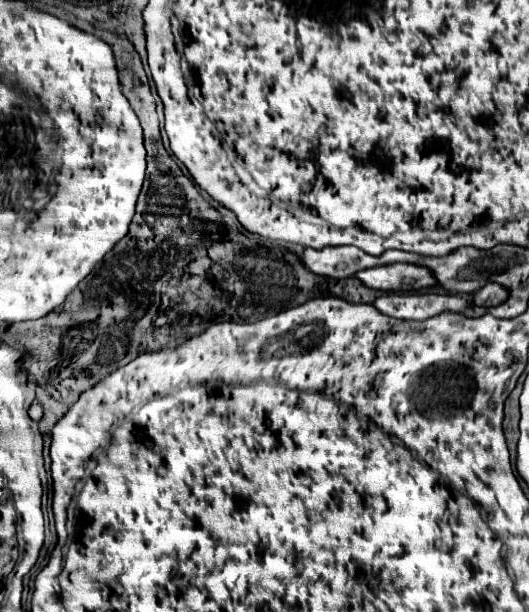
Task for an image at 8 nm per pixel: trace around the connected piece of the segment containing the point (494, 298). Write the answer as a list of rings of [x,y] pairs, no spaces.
[[[485,284],[481,290],[477,290],[473,294],[473,304],[477,306],[497,306],[497,304],[503,304],[509,296],[509,290],[507,288],[501,288],[501,284]]]

